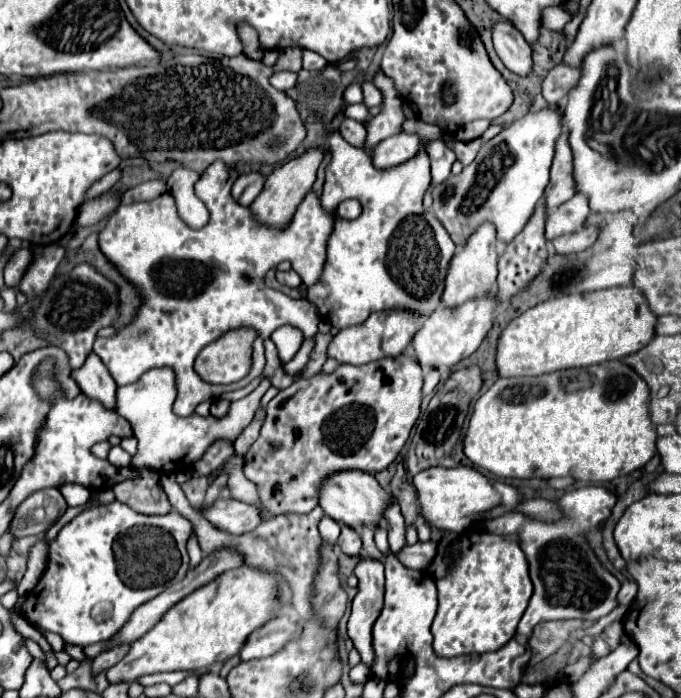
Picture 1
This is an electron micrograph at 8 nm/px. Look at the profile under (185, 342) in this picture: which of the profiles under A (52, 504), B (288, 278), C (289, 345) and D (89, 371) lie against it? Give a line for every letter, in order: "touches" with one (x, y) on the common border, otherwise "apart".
A: apart
B: touches (297, 274)
C: touches (292, 326)
D: touches (106, 367)

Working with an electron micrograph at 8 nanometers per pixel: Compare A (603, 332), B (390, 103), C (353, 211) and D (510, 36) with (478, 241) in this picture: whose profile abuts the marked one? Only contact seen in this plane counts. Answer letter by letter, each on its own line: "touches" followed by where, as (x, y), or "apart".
A: apart
B: apart
C: apart
D: apart

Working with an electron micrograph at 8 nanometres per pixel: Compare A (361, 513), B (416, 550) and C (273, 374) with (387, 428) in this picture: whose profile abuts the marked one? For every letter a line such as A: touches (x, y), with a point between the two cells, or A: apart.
A: touches (337, 472)
B: apart
C: touches (290, 385)

